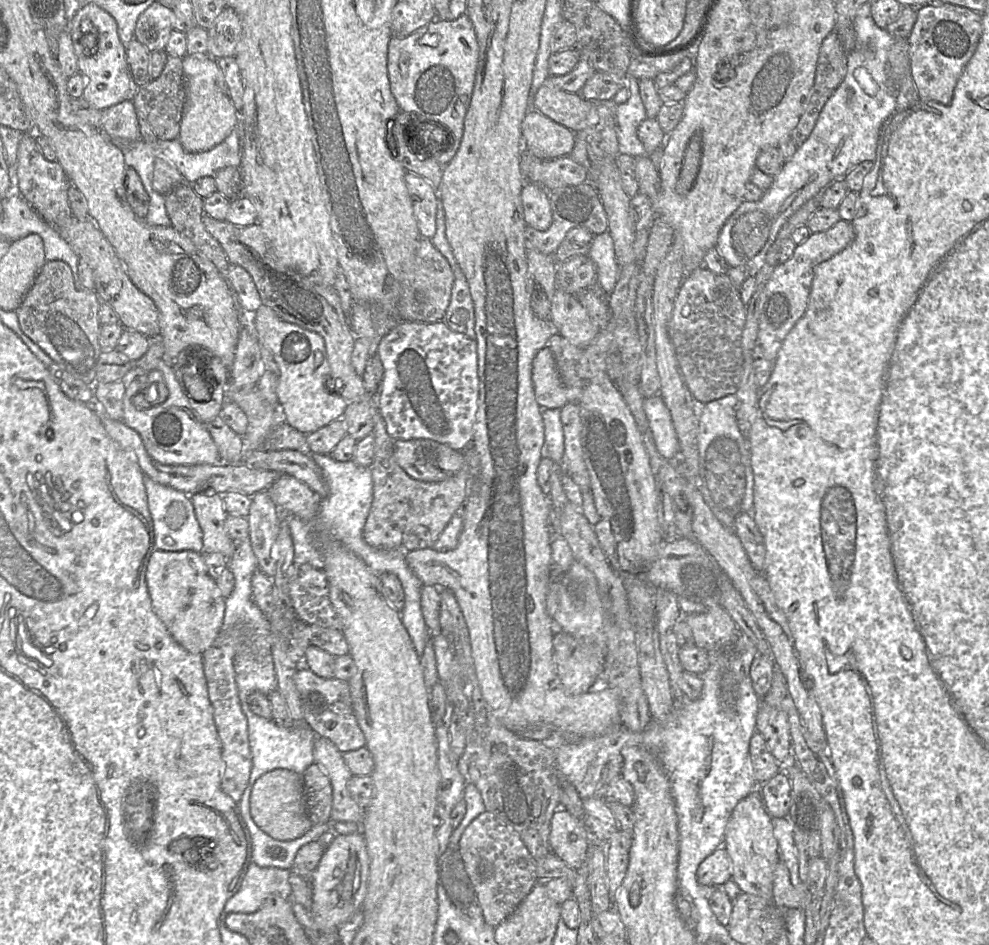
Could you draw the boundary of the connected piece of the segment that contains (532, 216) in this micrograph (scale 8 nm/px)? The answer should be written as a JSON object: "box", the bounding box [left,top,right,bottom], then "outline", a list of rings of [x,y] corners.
{"box":[521,182,552,231],"outline":[[[525,182],[521,191],[524,219],[527,226],[545,231],[552,223],[549,192],[541,185]]]}

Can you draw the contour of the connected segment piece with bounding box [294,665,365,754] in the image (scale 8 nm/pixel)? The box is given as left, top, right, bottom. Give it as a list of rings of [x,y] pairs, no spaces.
[[[302,665],[294,675],[294,684],[299,694],[303,721],[316,736],[329,739],[342,753],[365,747],[365,738],[353,714],[347,681],[322,678]]]

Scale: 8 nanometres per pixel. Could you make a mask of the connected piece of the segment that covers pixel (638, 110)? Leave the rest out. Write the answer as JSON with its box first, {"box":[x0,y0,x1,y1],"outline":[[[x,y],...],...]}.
{"box":[614,75,648,158],"outline":[[[627,75],[623,87],[628,88],[630,97],[625,103],[614,106],[619,152],[634,158],[648,156],[637,136],[639,125],[647,118],[638,81]]]}

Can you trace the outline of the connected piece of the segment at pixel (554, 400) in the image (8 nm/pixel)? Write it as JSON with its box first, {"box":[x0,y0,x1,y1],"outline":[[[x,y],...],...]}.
{"box":[532,347,567,409],"outline":[[[548,347],[541,349],[532,362],[532,382],[535,399],[543,409],[561,409],[567,395],[554,357]]]}

